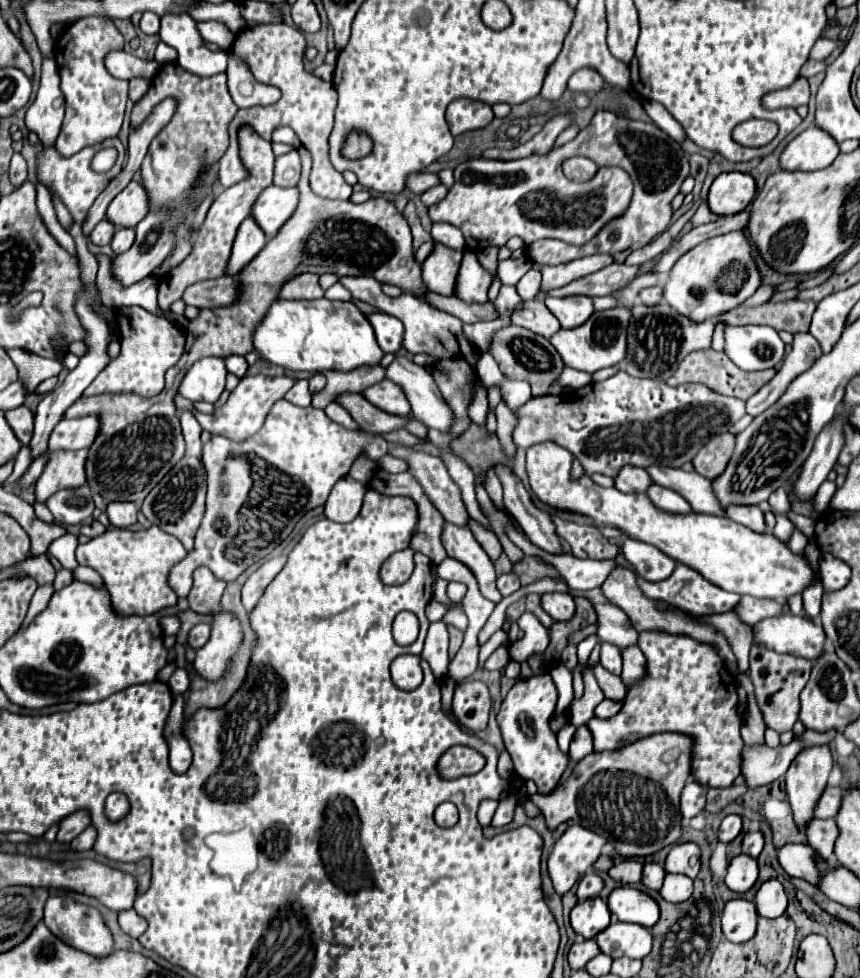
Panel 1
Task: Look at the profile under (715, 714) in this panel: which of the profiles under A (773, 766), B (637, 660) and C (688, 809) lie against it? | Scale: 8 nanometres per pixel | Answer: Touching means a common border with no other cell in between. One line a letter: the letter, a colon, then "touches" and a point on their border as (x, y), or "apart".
A: touches (740, 760)
B: touches (645, 665)
C: touches (698, 783)

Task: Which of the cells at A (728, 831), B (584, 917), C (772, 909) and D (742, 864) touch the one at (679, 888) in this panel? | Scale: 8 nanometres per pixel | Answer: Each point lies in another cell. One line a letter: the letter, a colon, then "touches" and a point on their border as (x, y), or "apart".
A: apart
B: apart
C: apart
D: apart

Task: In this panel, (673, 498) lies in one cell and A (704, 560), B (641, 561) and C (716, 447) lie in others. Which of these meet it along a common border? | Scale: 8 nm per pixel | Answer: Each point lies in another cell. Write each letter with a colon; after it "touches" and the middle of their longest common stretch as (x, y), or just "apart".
A: touches (664, 510)
B: apart
C: apart

